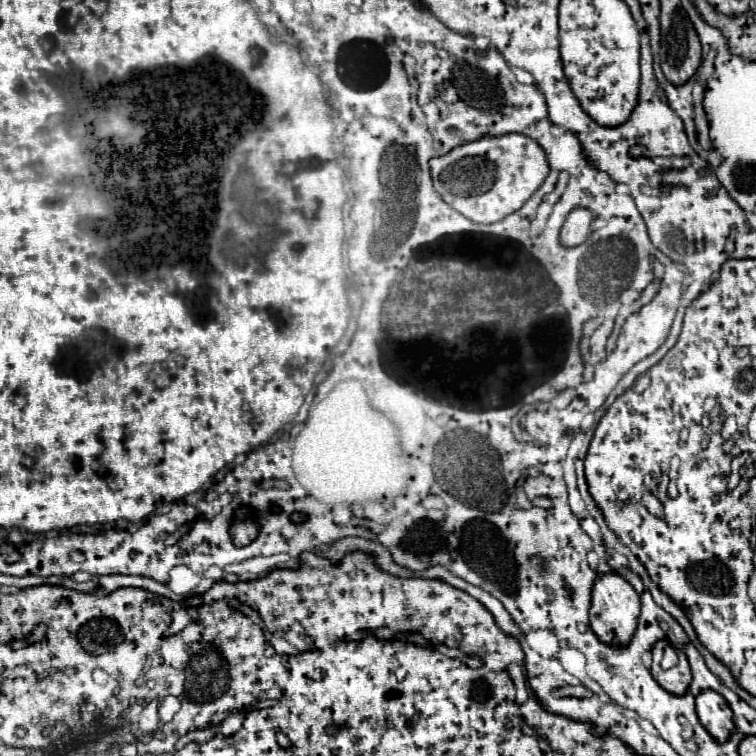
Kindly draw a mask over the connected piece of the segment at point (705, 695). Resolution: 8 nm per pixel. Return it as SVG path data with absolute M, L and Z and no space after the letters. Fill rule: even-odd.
M703 690L695 696L695 702L697 702L697 716L705 726L705 730L719 742L727 740L735 724L733 712L729 704L723 700L723 696L719 696L713 690Z

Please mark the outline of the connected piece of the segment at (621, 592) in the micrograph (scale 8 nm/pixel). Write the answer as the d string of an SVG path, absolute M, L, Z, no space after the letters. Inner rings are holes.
M607 572L595 580L589 616L591 616L591 628L599 636L599 640L603 640L605 644L615 644L615 646L627 644L637 628L639 612L641 612L639 594L623 576L615 572Z

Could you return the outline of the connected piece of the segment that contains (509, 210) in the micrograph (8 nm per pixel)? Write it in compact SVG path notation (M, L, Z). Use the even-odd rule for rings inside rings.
M505 134L501 138L485 136L431 160L435 190L449 206L479 224L493 224L517 212L541 188L547 174L547 154L535 140L523 134Z

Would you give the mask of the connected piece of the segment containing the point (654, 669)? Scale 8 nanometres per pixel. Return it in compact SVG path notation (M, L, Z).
M663 638L663 640L657 640L655 646L653 646L653 666L651 666L651 674L653 678L671 694L685 694L689 684L691 684L691 668L689 668L689 662L687 662L687 656L683 654L683 650L677 650L679 654L679 662L677 666L669 668L669 670L663 670L659 666L659 660L663 656L663 648L667 646L669 642Z

